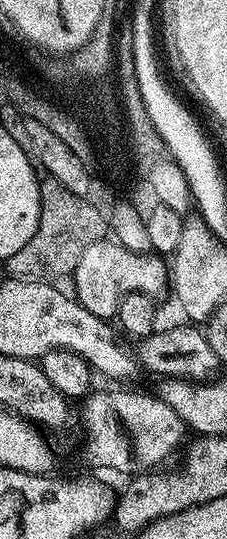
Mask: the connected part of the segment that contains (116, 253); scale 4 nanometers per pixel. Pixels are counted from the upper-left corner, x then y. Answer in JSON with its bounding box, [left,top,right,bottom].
[72,239,168,319]

